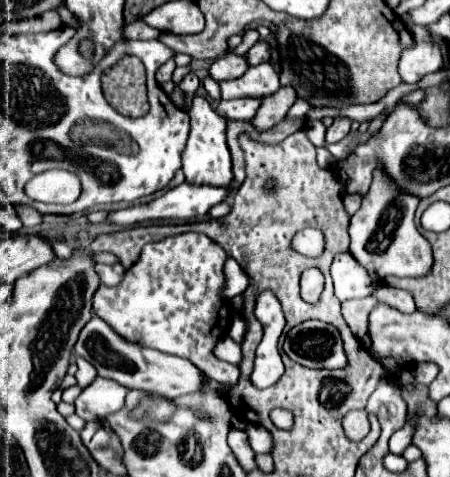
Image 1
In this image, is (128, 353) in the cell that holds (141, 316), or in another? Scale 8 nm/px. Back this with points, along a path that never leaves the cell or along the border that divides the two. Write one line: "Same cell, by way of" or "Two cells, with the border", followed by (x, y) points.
Two cells, with the border (93, 313), (96, 313), (124, 340), (144, 348), (176, 355), (180, 360), (190, 361), (205, 376)

